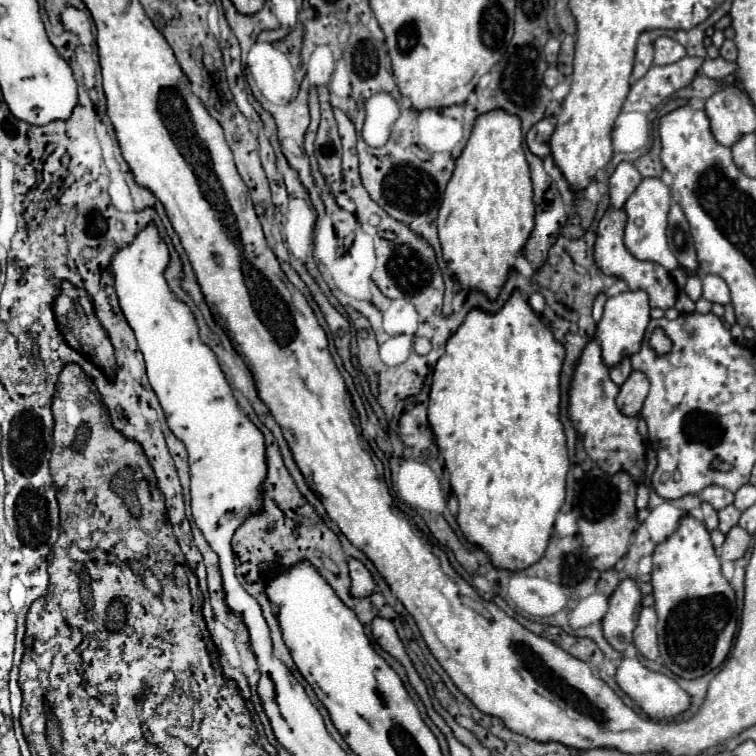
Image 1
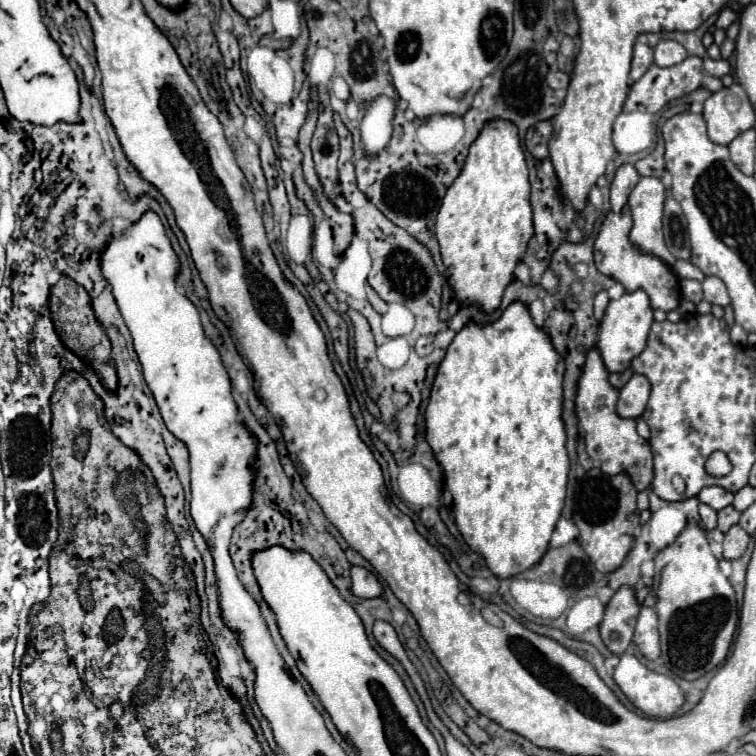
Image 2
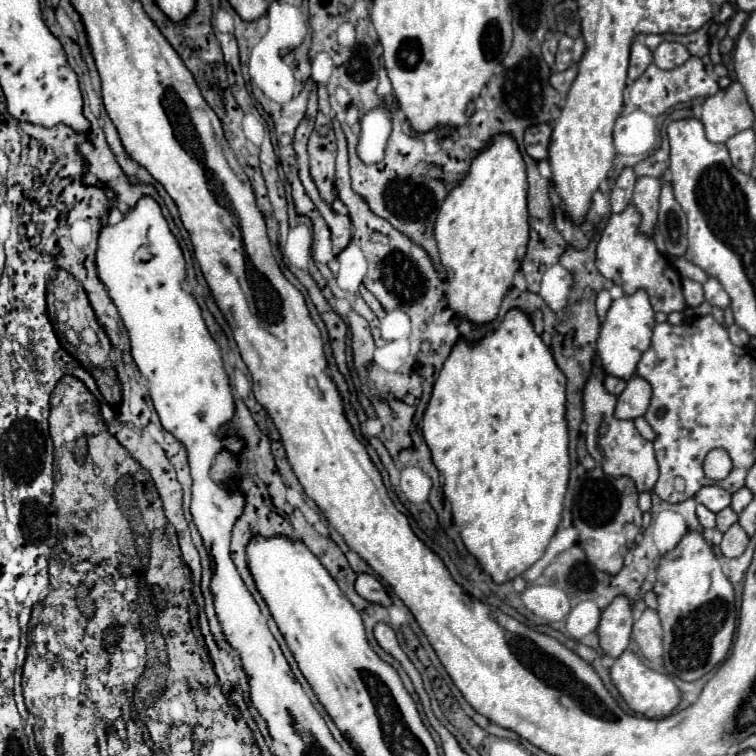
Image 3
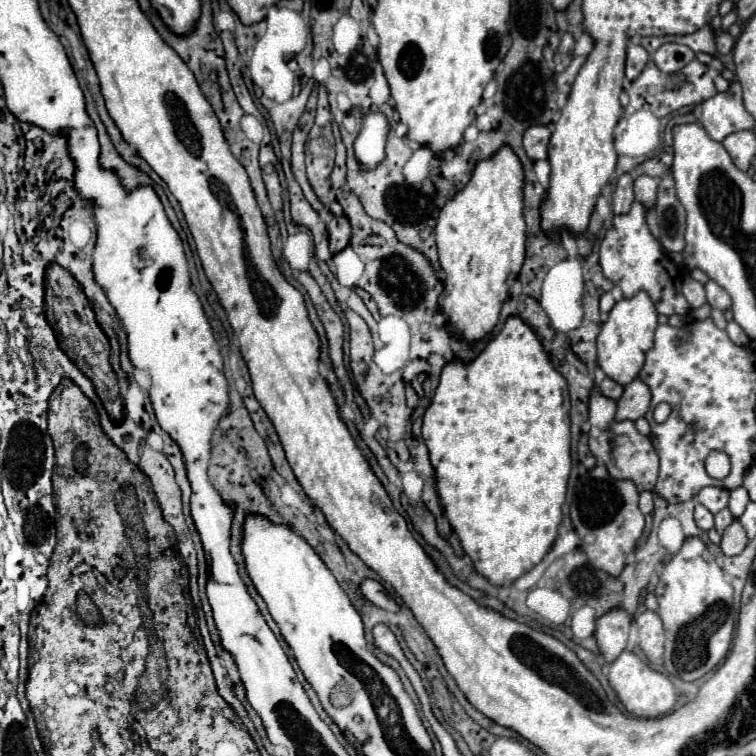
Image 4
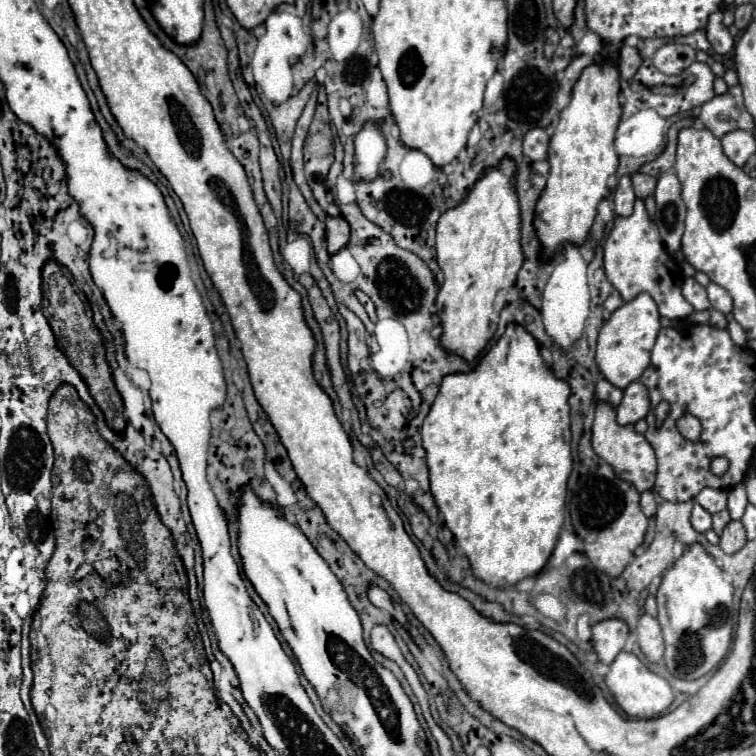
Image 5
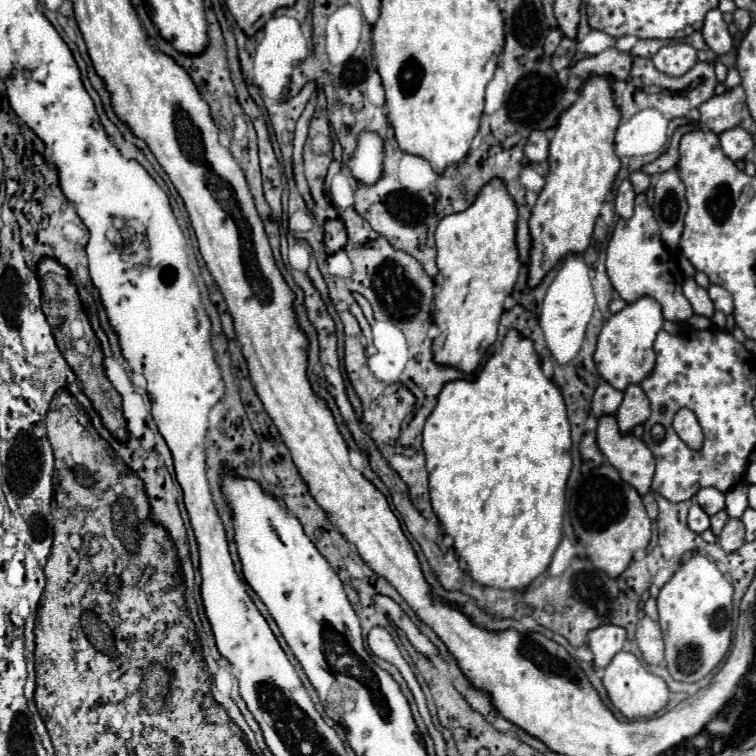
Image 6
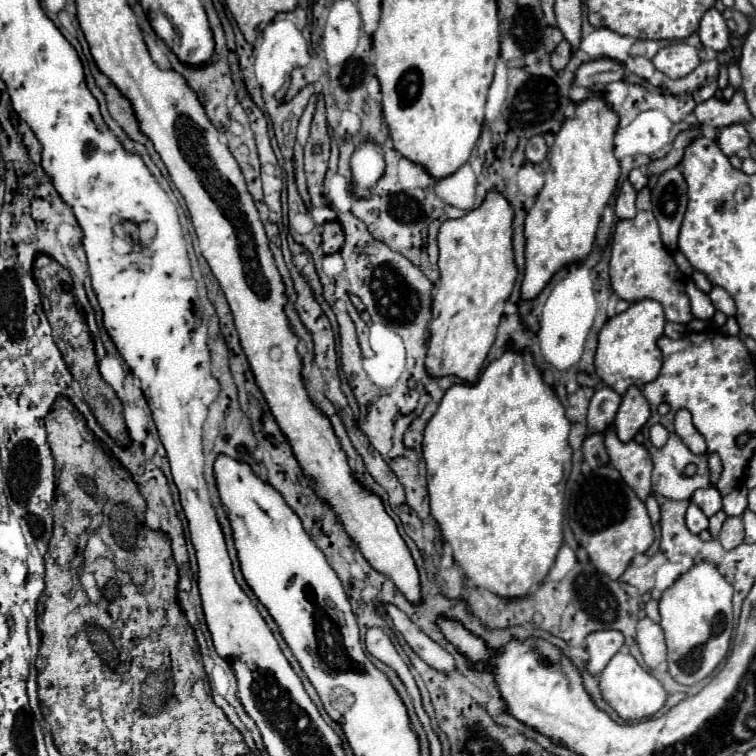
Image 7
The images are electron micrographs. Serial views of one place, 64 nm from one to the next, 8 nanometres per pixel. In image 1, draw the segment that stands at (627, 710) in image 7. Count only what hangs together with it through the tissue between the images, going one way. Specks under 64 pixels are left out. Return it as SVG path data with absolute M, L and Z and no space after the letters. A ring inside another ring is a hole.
M622 658L622 664L616 672L616 682L652 720L670 720L690 708L690 694L682 690L676 680L644 668L638 658Z

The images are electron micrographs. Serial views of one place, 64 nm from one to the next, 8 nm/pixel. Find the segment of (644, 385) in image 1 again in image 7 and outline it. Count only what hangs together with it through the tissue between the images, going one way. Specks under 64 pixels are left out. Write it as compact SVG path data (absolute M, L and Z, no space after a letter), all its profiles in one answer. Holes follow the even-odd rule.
M636 386L628 388L628 392L622 396L622 404L614 418L618 438L622 442L632 440L634 434L646 424L648 418L650 418L650 404L644 398L642 390Z

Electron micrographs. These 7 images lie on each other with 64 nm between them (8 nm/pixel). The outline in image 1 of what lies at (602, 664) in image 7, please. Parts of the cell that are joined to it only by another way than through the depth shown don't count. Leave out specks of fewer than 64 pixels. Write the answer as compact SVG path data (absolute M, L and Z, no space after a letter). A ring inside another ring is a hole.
M626 578L618 584L618 588L610 596L610 608L602 620L606 640L618 650L624 652L632 642L632 630L636 626L642 592L634 578Z

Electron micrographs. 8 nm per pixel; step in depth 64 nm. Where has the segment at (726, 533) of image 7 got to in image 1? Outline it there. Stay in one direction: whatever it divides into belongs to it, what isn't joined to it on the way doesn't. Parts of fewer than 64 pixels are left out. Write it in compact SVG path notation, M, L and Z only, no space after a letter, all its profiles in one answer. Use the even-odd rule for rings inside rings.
M734 526L726 534L726 540L724 540L722 552L720 552L720 560L740 560L746 554L748 546L750 546L750 534L744 532L744 528Z

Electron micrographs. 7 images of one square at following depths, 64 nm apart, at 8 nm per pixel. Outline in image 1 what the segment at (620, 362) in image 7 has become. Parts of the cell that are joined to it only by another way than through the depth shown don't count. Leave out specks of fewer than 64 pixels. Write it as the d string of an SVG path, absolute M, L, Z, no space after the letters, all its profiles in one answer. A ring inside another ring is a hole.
M642 290L636 292L622 292L618 296L610 296L604 306L604 316L597 324L595 338L598 340L602 358L606 366L618 364L624 356L634 354L640 348L640 342L644 338L646 326L650 322L650 306L648 306L648 294Z

